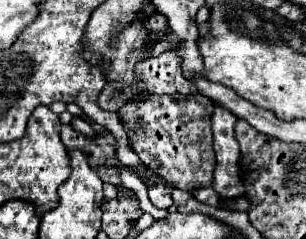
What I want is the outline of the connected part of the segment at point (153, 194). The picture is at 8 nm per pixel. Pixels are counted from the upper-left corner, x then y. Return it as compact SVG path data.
M132 171L134 175L138 175L146 187L148 187L148 197L152 201L152 205L156 205L158 209L168 209L172 205L172 189L174 185L170 185L168 181L164 181L160 175L156 175L154 171L148 171L148 173L138 173L138 171Z

